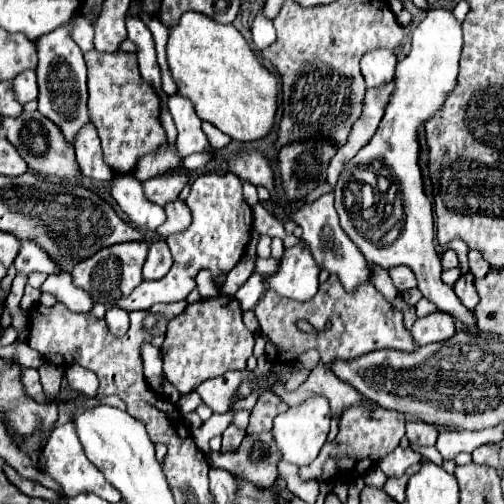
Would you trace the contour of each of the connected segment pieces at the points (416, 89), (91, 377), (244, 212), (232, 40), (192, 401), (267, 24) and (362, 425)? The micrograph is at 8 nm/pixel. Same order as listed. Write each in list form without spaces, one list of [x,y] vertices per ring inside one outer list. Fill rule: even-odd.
[[[435,8],[429,10],[425,20],[417,26],[413,32],[411,52],[405,60],[397,64],[395,72],[395,90],[385,106],[385,114],[371,136],[371,142],[367,142],[357,156],[349,162],[347,170],[339,176],[339,184],[335,186],[335,208],[339,212],[339,220],[343,226],[343,232],[357,244],[361,254],[371,262],[385,270],[405,264],[417,274],[419,290],[423,296],[437,306],[437,310],[451,314],[455,320],[459,320],[467,330],[477,326],[477,318],[471,310],[467,310],[459,298],[455,296],[453,288],[441,280],[441,262],[435,252],[435,230],[433,230],[433,208],[431,200],[425,194],[423,186],[423,174],[419,166],[419,128],[431,120],[439,110],[443,110],[443,104],[447,96],[457,86],[457,64],[461,54],[463,38],[461,38],[461,24],[455,20],[451,10]],[[379,160],[389,174],[397,180],[401,190],[401,206],[403,216],[395,216],[391,220],[391,228],[387,232],[371,232],[371,222],[367,224],[365,216],[355,216],[355,210],[349,204],[349,188],[347,188],[347,172],[351,168],[363,168],[369,162]]]
[[[73,364],[73,366],[67,366],[65,368],[65,376],[69,380],[69,386],[85,396],[95,396],[97,394],[97,374],[79,366],[79,364]]]
[[[206,173],[191,184],[191,194],[185,204],[191,208],[193,224],[179,234],[171,234],[167,238],[169,250],[173,254],[173,266],[161,280],[141,282],[137,290],[133,290],[127,298],[115,302],[125,310],[149,310],[157,302],[179,302],[185,300],[195,288],[195,276],[199,270],[207,268],[213,276],[213,282],[219,284],[219,278],[231,270],[237,260],[243,258],[247,242],[253,230],[253,212],[243,198],[241,180],[235,174]]]
[[[185,12],[177,26],[169,26],[167,62],[179,94],[193,102],[201,120],[213,122],[235,140],[263,138],[277,110],[277,80],[259,64],[253,50],[233,24],[213,22],[201,12]]]
[[[191,392],[189,396],[185,394],[185,396],[181,396],[181,398],[179,398],[179,402],[177,402],[177,408],[179,408],[183,414],[187,414],[187,412],[195,410],[199,404],[201,404],[201,398],[199,398],[199,394],[197,394],[197,392]]]
[[[259,14],[255,20],[253,20],[253,42],[259,50],[271,46],[275,42],[275,28],[273,28],[273,22],[263,18],[263,14]]]
[[[361,404],[351,406],[341,416],[339,434],[335,436],[335,440],[331,440],[323,446],[323,450],[319,452],[315,462],[311,462],[311,466],[299,468],[299,476],[301,476],[301,480],[319,480],[323,474],[323,464],[329,458],[337,460],[337,470],[357,470],[355,474],[359,474],[359,472],[365,474],[369,470],[369,466],[377,464],[381,458],[391,454],[399,446],[399,440],[403,436],[405,436],[405,416],[401,416],[393,410],[385,410],[381,406],[377,406],[373,410],[369,410]]]

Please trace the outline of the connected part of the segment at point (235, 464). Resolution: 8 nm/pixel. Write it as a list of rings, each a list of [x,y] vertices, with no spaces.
[[[269,432],[247,434],[243,444],[235,452],[229,454],[211,452],[207,456],[211,466],[219,466],[229,472],[235,472],[239,478],[259,488],[271,486],[279,476],[277,472],[279,450]]]

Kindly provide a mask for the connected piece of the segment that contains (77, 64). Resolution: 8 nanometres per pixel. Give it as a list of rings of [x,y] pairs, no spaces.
[[[73,12],[71,20],[63,26],[55,28],[51,34],[45,34],[37,40],[37,84],[39,84],[39,112],[51,118],[57,126],[61,126],[65,138],[73,144],[75,134],[83,122],[89,122],[87,114],[87,90],[85,90],[85,60],[81,48],[71,38],[71,30],[79,12]]]

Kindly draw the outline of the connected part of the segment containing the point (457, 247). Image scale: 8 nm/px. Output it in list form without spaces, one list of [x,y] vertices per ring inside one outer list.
[[[455,239],[451,241],[449,244],[447,244],[445,248],[443,248],[443,250],[449,250],[449,249],[452,249],[457,253],[459,260],[458,266],[460,268],[468,267],[467,265],[464,265],[464,263],[468,263],[467,255],[470,249],[462,240]]]

